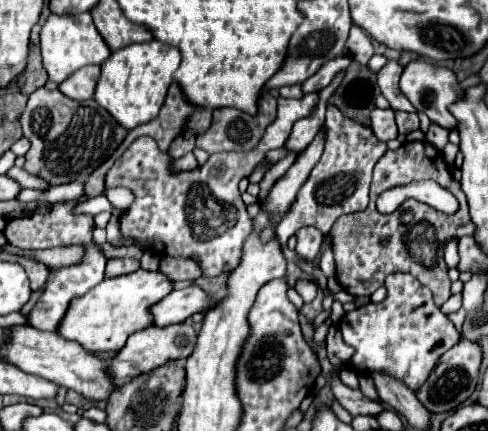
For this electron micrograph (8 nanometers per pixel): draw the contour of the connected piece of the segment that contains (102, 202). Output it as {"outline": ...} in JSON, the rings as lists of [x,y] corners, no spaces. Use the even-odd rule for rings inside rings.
{"outline":[[[94,197],[94,199],[88,199],[88,203],[82,203],[80,211],[88,213],[88,215],[98,215],[98,213],[102,213],[102,211],[108,211],[108,213],[112,213],[112,215],[116,215],[116,217],[120,217],[120,215],[124,213],[122,209],[114,207],[106,197]]]}

